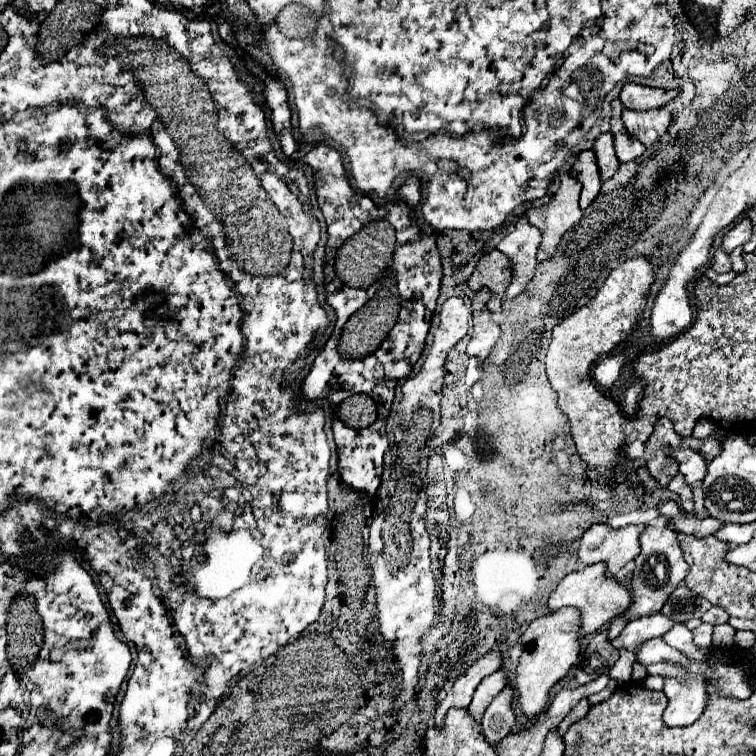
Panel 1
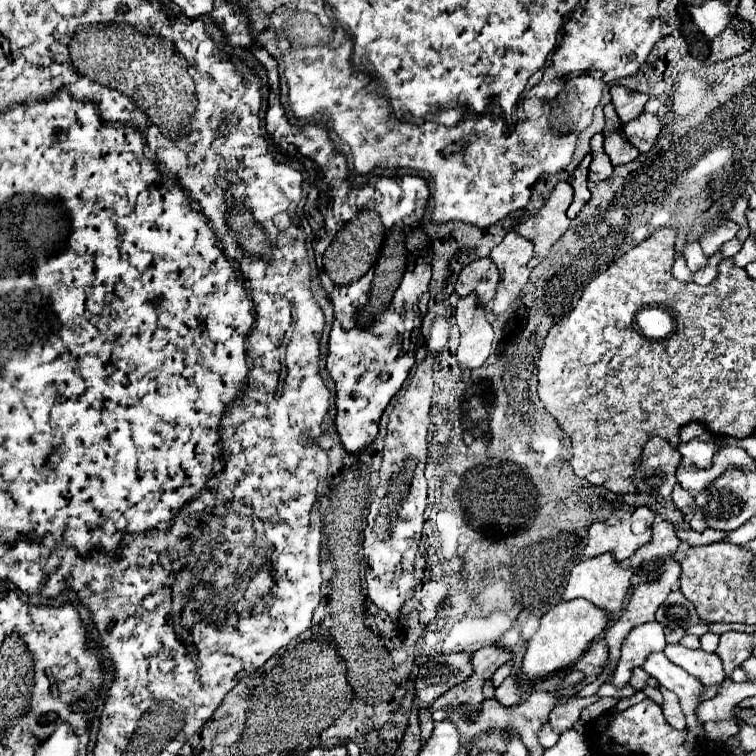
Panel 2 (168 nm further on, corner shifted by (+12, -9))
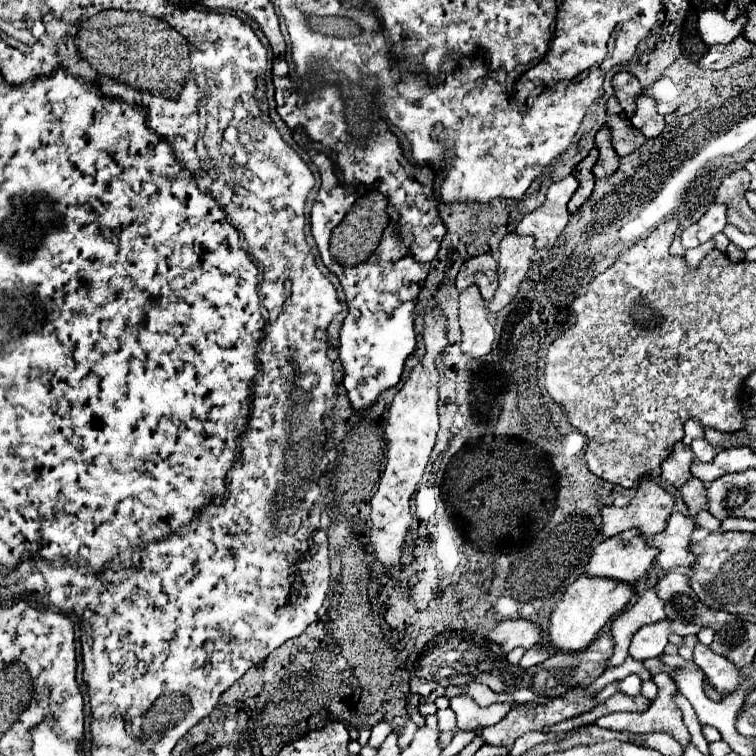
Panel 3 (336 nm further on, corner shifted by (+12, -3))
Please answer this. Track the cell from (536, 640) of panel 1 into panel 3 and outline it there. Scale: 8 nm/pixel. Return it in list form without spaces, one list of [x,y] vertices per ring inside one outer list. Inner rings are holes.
[[[584,574],[566,588],[562,600],[554,606],[550,614],[550,624],[546,632],[548,646],[560,652],[578,652],[584,650],[602,626],[614,614],[622,612],[632,596],[632,586],[616,584],[616,580],[588,580]]]

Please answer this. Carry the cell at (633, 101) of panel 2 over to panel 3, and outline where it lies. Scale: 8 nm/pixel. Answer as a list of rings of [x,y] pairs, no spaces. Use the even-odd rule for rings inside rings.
[[[618,72],[612,80],[612,86],[614,86],[614,94],[620,102],[620,106],[624,108],[626,116],[630,118],[634,114],[634,104],[636,104],[636,98],[642,94],[642,88],[640,88],[640,82],[628,74],[628,72]]]

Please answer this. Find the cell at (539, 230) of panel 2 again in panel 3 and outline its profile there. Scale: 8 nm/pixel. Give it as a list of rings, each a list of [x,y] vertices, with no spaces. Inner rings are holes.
[[[572,174],[560,182],[554,182],[548,188],[548,196],[544,204],[532,214],[524,216],[516,226],[516,232],[520,236],[530,234],[536,238],[536,254],[532,256],[532,260],[540,260],[554,246],[556,238],[562,234],[570,218],[566,204],[576,192],[576,188],[578,188],[578,180]]]

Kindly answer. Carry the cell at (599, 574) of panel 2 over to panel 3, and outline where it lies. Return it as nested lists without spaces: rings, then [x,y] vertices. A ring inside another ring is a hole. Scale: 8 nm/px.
[[[628,530],[598,544],[584,572],[590,578],[610,578],[634,584],[648,572],[654,558],[656,548],[648,548],[646,538]]]

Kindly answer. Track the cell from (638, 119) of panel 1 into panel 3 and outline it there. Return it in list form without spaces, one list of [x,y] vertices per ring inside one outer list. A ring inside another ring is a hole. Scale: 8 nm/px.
[[[638,96],[638,100],[636,100],[636,112],[630,118],[630,122],[646,138],[656,138],[664,130],[664,124],[662,124],[664,120],[656,112],[656,102],[654,102],[654,98],[648,98],[648,96]]]

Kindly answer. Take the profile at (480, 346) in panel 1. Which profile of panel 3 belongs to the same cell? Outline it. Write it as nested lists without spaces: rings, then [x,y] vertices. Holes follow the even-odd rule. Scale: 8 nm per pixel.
[[[476,286],[460,292],[460,326],[462,326],[462,352],[480,358],[492,350],[494,328],[488,322],[486,300]]]

